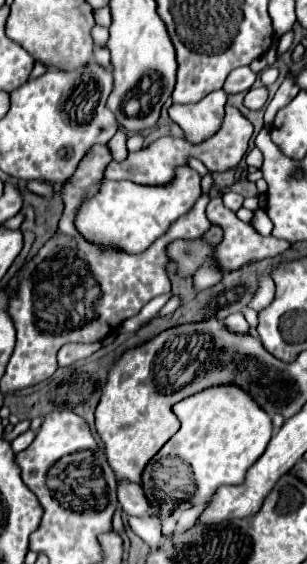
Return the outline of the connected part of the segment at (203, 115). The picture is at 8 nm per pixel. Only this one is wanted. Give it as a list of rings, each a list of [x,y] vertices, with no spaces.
[[[214,90],[206,98],[194,104],[172,104],[168,114],[182,128],[184,138],[192,144],[204,142],[218,132],[224,118],[226,92]]]

